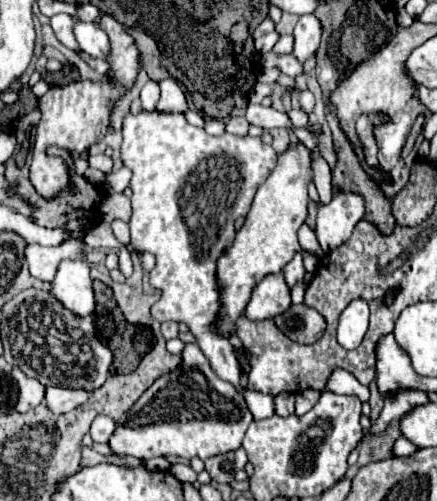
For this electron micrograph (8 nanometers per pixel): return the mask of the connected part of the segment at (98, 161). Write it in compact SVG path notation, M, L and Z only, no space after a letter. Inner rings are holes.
M105 154L96 156L89 155L88 162L90 167L99 169L106 175L110 173L110 170L113 166L113 161L111 157Z

